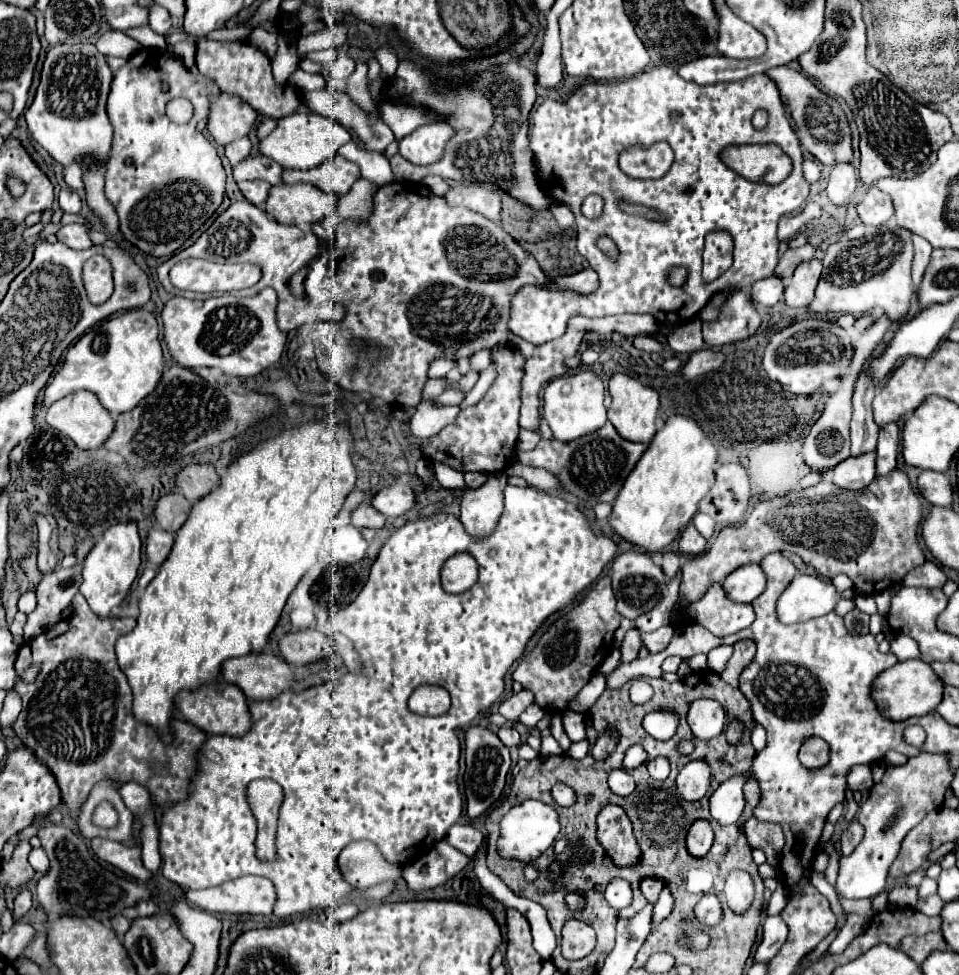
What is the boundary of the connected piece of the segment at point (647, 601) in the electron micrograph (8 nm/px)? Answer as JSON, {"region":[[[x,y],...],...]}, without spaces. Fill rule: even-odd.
{"region":[[[625,551],[625,553],[617,555],[613,559],[609,575],[613,579],[613,593],[617,597],[617,611],[621,613],[621,617],[635,623],[635,619],[639,615],[649,613],[661,601],[663,587],[665,587],[665,575],[663,575],[663,569],[653,563],[649,553]]]}

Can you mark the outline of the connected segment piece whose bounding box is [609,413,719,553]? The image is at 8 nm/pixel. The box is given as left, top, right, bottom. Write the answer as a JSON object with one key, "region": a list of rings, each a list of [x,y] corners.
{"region":[[[681,413],[669,415],[613,501],[613,513],[609,517],[613,531],[649,553],[667,547],[689,525],[699,501],[711,489],[717,459],[717,447],[695,419]]]}

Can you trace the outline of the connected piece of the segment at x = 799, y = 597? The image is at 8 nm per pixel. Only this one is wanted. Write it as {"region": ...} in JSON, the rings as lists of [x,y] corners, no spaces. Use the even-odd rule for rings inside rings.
{"region":[[[799,573],[777,601],[777,617],[781,623],[799,623],[821,617],[831,613],[841,597],[851,599],[853,595],[851,589],[839,595],[831,581]]]}

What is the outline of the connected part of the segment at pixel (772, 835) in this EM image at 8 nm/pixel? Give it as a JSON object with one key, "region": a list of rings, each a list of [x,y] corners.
{"region":[[[753,817],[745,823],[745,837],[753,849],[761,849],[767,855],[767,861],[777,867],[779,853],[783,849],[783,831],[779,825],[773,823],[759,823]]]}

